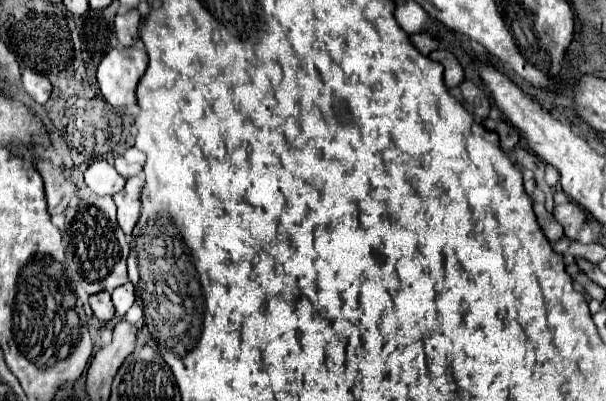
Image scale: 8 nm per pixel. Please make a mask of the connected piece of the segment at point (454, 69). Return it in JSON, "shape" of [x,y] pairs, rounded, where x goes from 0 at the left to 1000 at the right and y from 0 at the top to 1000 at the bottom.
{"shape":[[[718,125],[718,130],[708,135],[708,145],[731,160],[731,170],[734,170],[734,209],[738,209],[741,219],[757,214],[757,209],[767,200],[764,165],[757,160],[757,150],[754,150],[741,125]]]}

